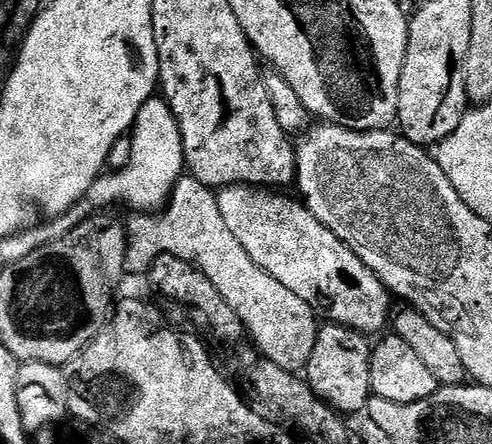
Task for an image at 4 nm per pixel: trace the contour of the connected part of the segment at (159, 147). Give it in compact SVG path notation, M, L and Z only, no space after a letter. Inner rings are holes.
M153 96L142 108L136 117L136 123L132 125L130 139L132 138L132 147L128 150L128 163L124 170L117 174L105 172L96 179L96 183L88 189L87 199L93 203L96 208L116 208L112 206L129 206L132 212L156 212L161 209L164 203L172 197L176 182L185 173L184 149L182 148L182 136L176 123L176 117L167 101L163 97Z

